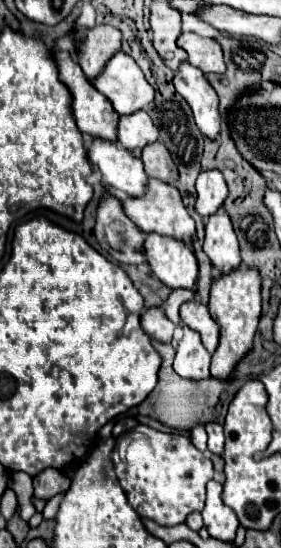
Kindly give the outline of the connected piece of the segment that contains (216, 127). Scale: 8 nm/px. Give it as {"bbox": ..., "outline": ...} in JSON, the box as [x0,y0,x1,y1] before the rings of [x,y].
{"bbox":[174,63,220,139],"outline":[[[182,63],[180,71],[174,77],[176,91],[188,101],[196,127],[204,137],[216,139],[220,133],[220,115],[218,115],[218,95],[198,67]]]}

